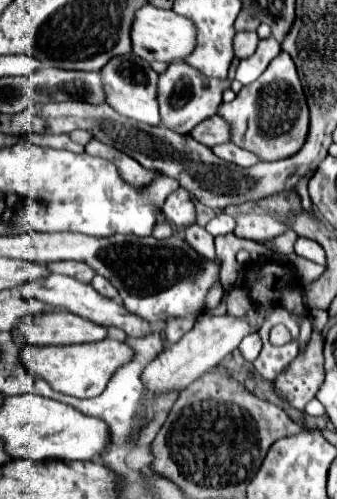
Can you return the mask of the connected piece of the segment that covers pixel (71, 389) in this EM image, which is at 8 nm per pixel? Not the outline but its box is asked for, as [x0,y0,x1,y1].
[19,341,133,399]

